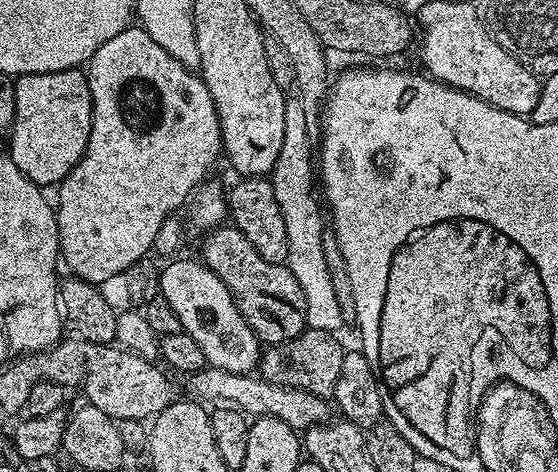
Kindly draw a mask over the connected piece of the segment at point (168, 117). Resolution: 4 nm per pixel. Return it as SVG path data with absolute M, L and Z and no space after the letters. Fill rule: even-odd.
M128 28L117 32L113 40L105 40L101 48L91 57L85 66L87 79L87 93L93 96L93 125L87 133L87 150L79 157L79 164L71 168L71 173L65 174L61 183L63 191L59 194L59 202L55 206L55 219L59 225L59 245L61 247L61 262L64 267L71 269L70 273L76 278L86 278L88 282L102 283L102 278L120 277L121 271L127 267L128 262L136 262L152 253L152 238L157 235L160 222L167 215L176 213L175 206L179 206L192 197L193 191L200 184L208 181L211 169L215 166L216 154L223 149L223 137L221 128L217 124L213 96L207 94L206 86L202 85L198 77L193 76L192 71L184 70L181 64L173 60L145 32L142 28Z

